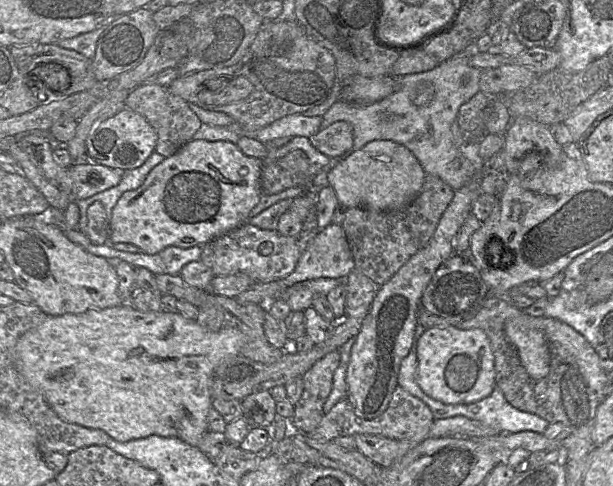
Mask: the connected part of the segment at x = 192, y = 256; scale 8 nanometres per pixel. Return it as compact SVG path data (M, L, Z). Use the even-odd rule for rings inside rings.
M65 230L66 237L75 244L82 246L93 255L106 259L120 259L126 261L134 267L144 267L152 274L180 274L182 268L189 262L200 260L202 246L182 248L178 246L168 246L156 254L146 254L143 252L131 253L119 251L111 247L108 243L96 245L89 238L78 230Z

